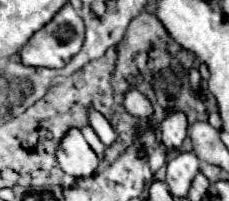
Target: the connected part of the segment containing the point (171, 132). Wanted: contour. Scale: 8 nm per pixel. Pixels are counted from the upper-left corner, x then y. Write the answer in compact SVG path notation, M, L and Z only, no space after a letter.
M169 109L169 113L159 121L157 127L161 131L163 143L169 147L169 151L173 151L183 143L187 135L187 117L183 111Z

